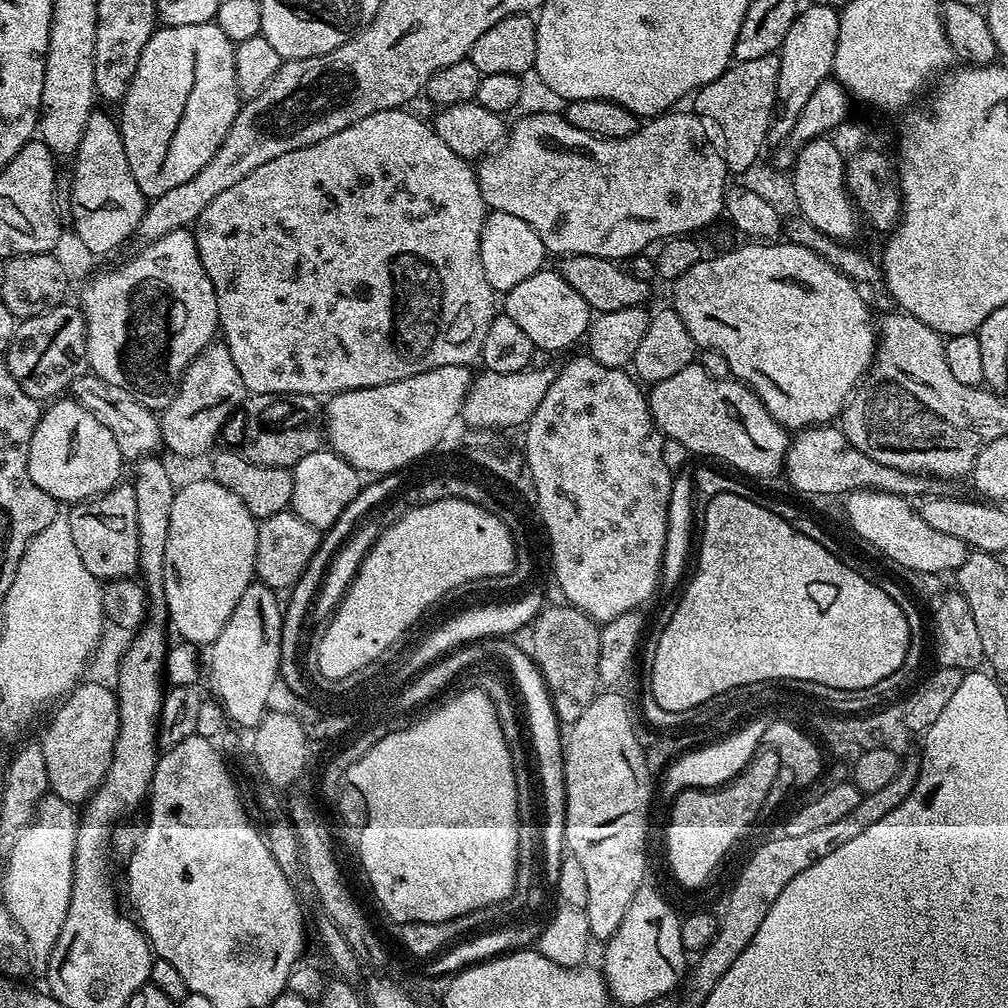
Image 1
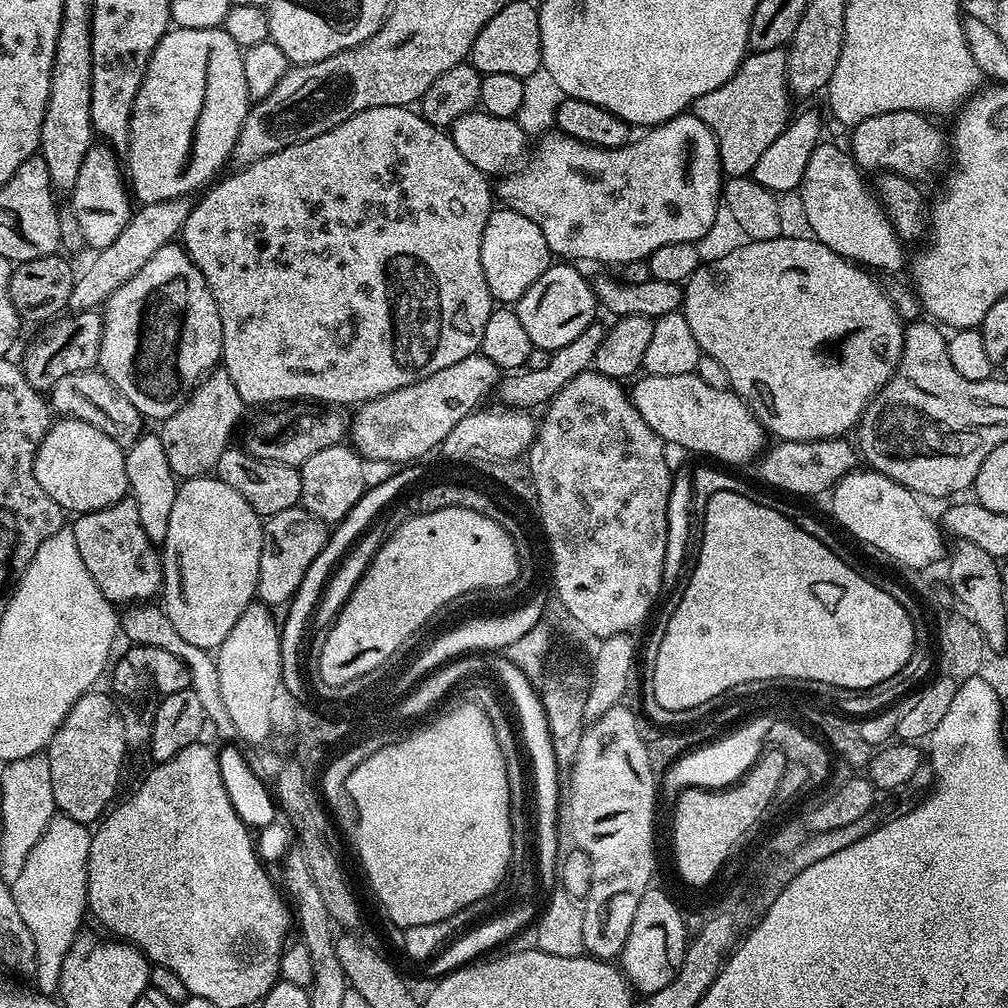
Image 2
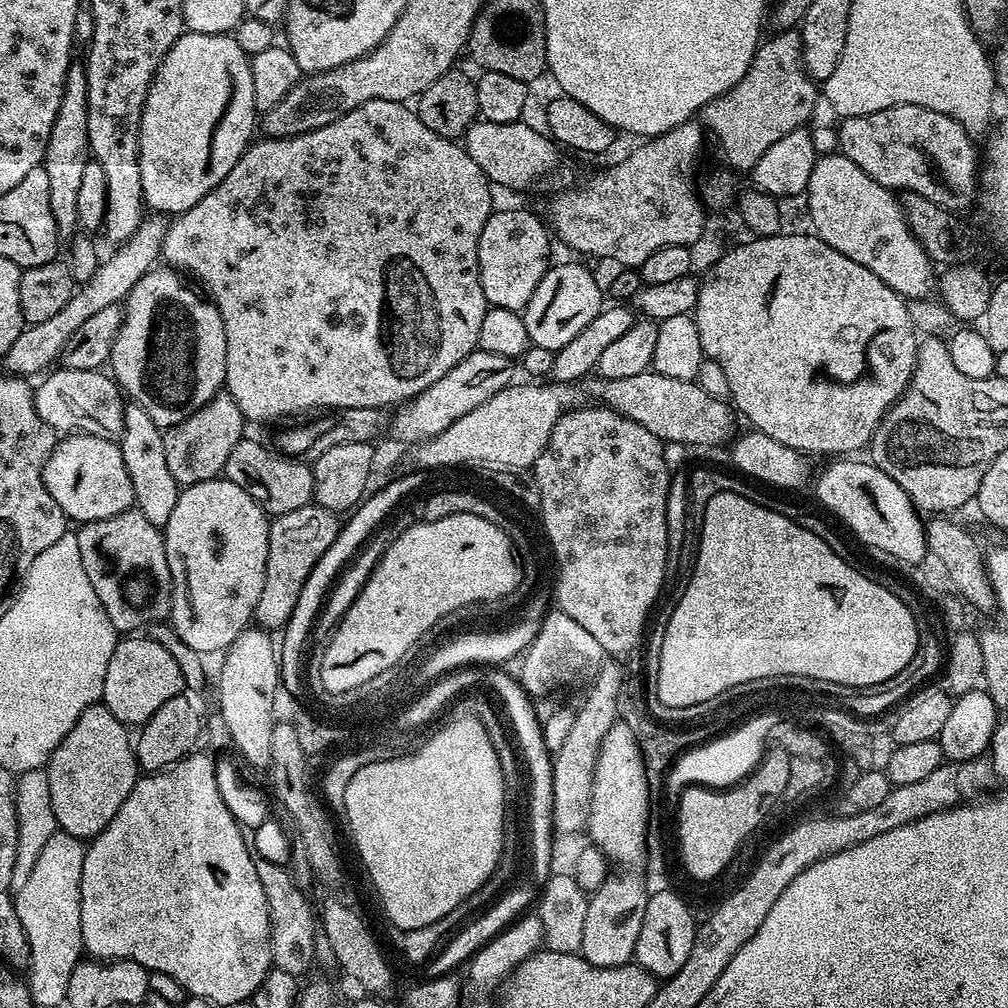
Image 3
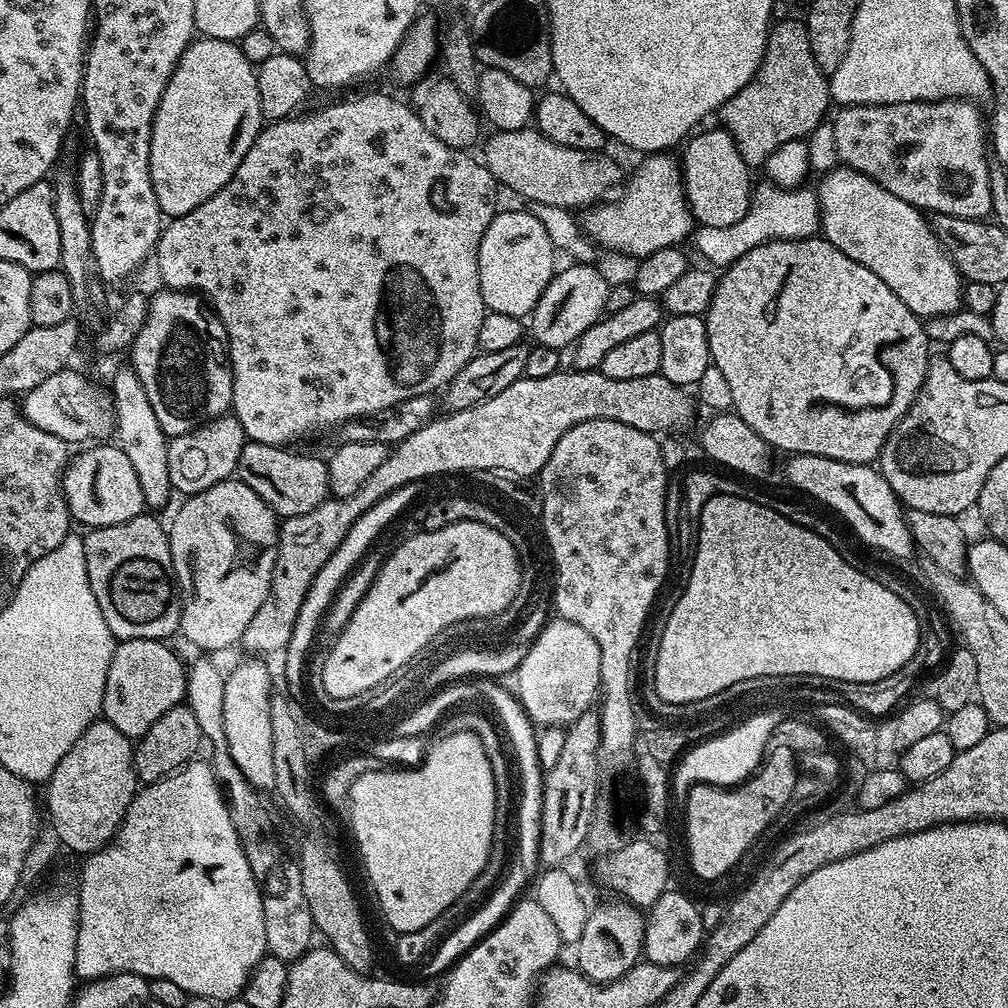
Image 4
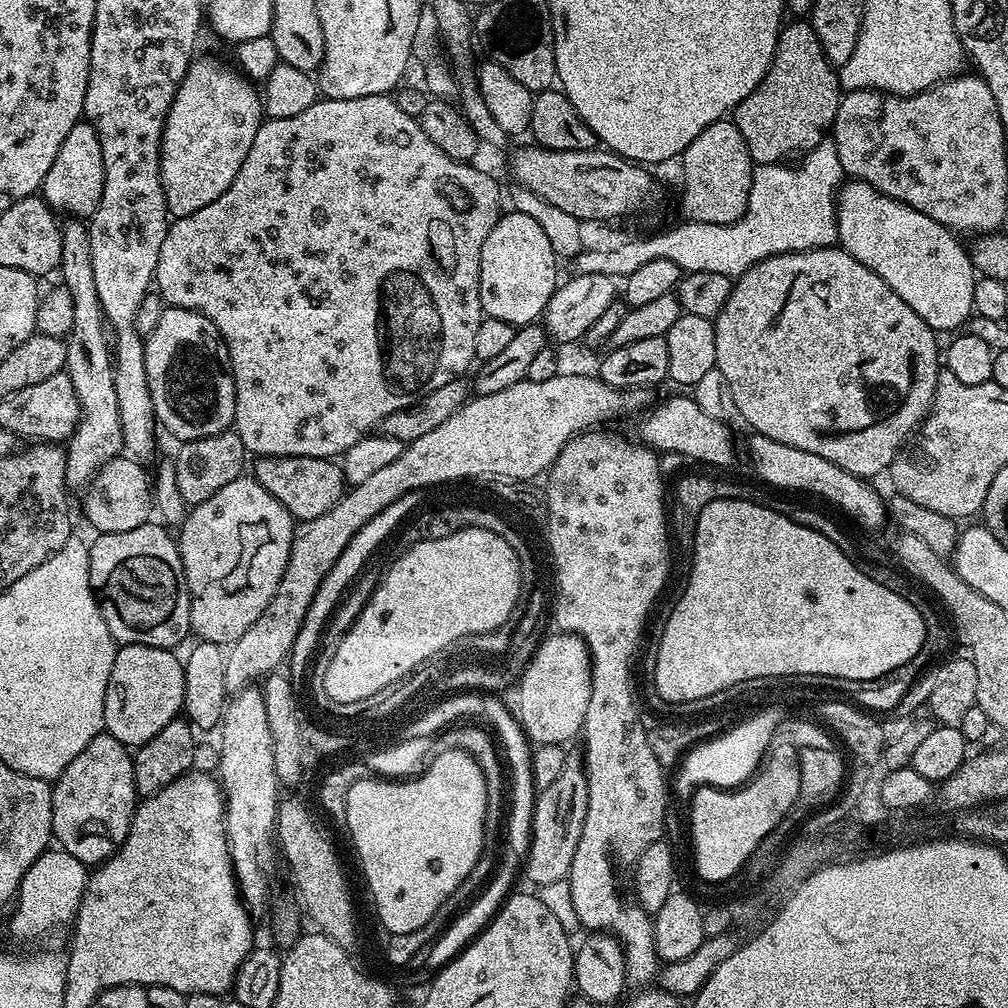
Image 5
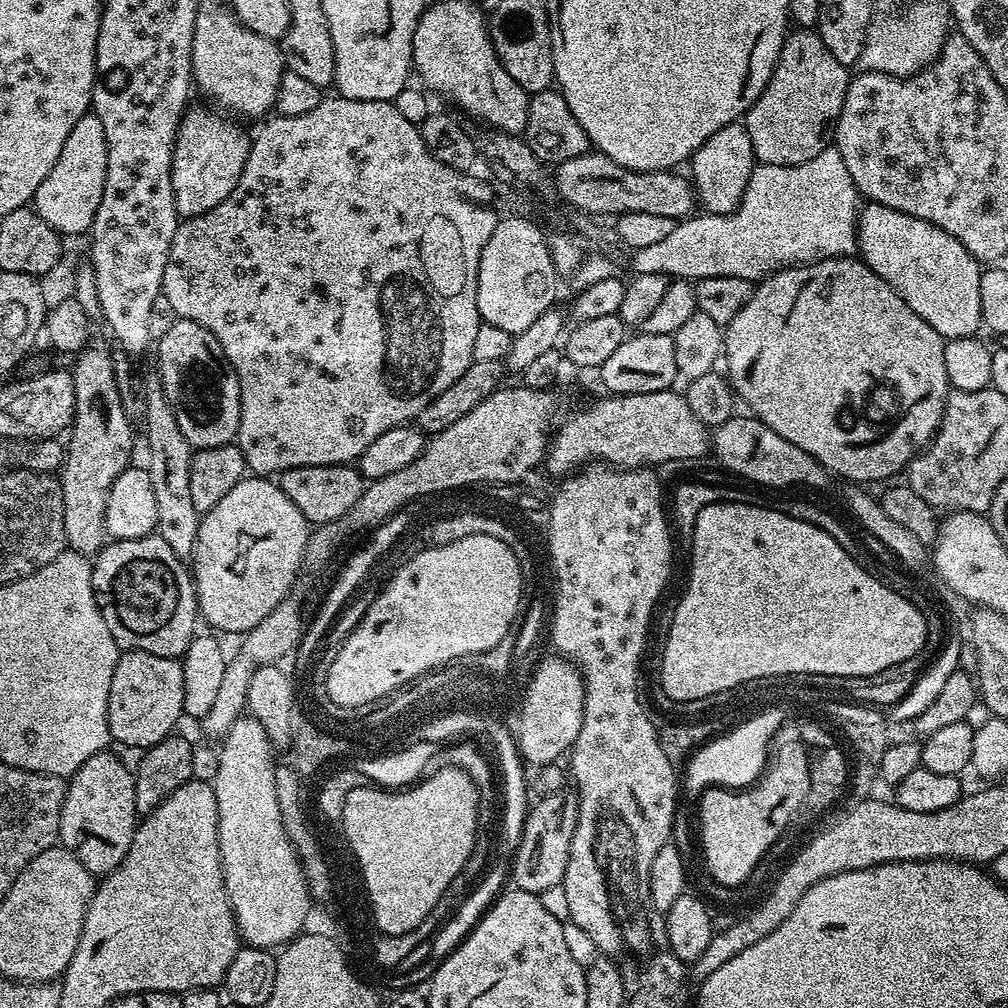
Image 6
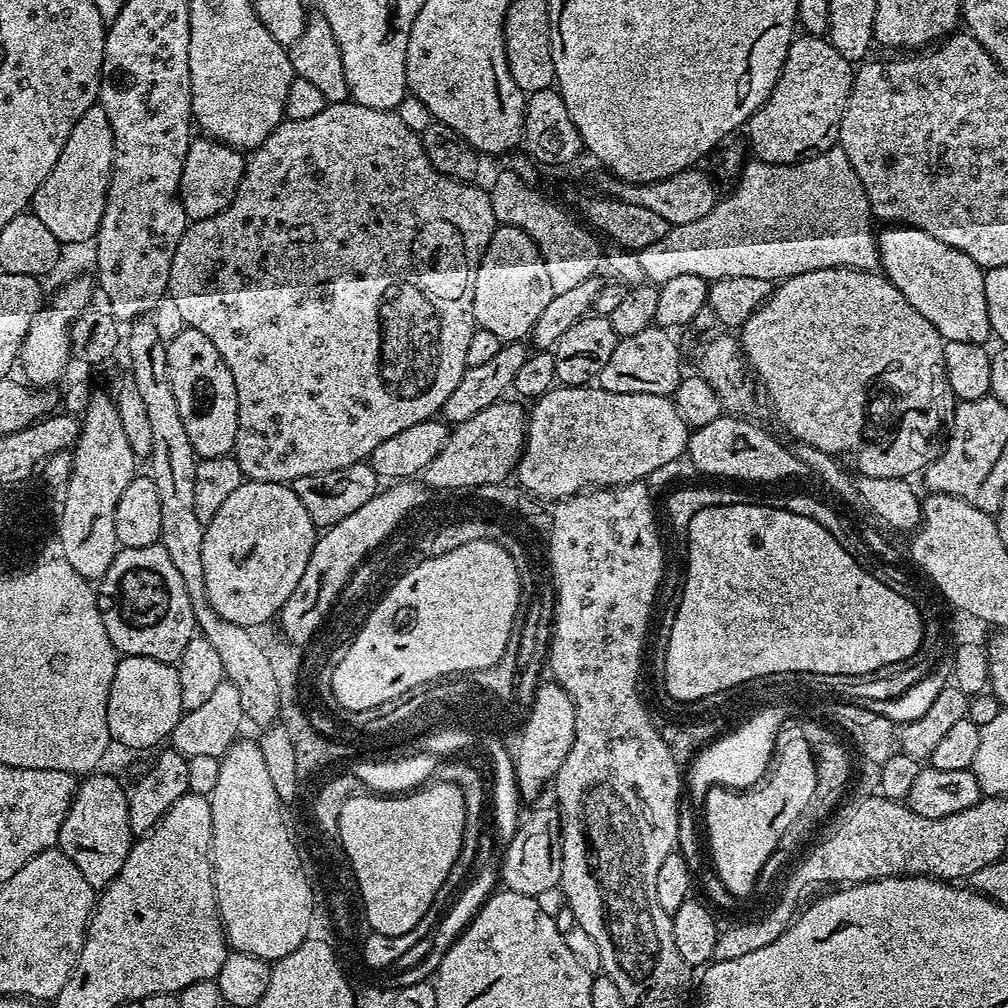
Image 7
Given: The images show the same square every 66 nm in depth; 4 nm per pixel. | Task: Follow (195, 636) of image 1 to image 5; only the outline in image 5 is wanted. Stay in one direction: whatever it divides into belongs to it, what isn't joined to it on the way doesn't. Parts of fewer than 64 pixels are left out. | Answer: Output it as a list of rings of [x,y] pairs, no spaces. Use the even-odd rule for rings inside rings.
[[[242,474],[234,482],[222,486],[222,490],[206,498],[206,502],[191,505],[184,523],[178,528],[178,547],[190,594],[191,631],[195,635],[197,632],[200,640],[230,646],[242,638],[250,626],[254,626],[262,610],[270,606],[270,598],[274,598],[278,582],[282,582],[282,574],[290,558],[293,531],[294,521],[286,506],[282,506],[282,502],[278,502],[270,490],[263,488],[248,474]]]

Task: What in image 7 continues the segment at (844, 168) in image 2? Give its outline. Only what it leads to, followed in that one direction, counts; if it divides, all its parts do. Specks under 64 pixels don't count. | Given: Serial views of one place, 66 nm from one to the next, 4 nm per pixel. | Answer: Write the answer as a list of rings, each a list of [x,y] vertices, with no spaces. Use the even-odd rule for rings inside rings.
[[[905,224],[881,227],[876,244],[880,247],[883,275],[945,341],[989,343],[992,331],[990,318],[986,318],[985,269],[980,268],[970,254],[962,254],[962,250],[938,242],[934,234],[908,228]]]

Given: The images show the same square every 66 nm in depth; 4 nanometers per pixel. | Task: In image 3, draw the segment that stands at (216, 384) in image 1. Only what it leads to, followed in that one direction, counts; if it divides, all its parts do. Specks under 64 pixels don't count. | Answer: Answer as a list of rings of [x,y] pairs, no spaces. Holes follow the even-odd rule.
[[[227,394],[216,396],[206,406],[202,406],[190,418],[164,432],[166,446],[166,466],[170,466],[170,474],[174,474],[177,484],[187,486],[217,479],[226,466],[226,458],[230,458],[230,450],[245,439],[246,421],[242,410]]]

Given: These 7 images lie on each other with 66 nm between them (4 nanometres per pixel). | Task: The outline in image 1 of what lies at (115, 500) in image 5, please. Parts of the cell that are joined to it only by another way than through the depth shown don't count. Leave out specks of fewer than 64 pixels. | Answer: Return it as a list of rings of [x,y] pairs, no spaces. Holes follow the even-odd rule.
[[[56,398],[41,411],[34,438],[30,438],[28,455],[28,473],[30,478],[34,478],[34,486],[46,490],[46,494],[50,494],[58,502],[64,503],[65,500],[65,505],[71,506],[79,504],[81,500],[93,500],[95,496],[109,492],[115,484],[121,483],[120,471],[124,467],[126,461],[118,450],[118,442],[114,442],[114,434],[110,434],[108,427],[79,400]]]

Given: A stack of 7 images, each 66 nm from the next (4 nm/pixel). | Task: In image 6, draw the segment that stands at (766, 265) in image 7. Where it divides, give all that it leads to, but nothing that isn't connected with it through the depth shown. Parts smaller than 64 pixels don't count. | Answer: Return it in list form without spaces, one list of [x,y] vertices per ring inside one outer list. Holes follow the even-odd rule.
[[[834,146],[822,150],[818,158],[810,158],[810,162],[794,166],[757,163],[736,210],[728,214],[693,214],[679,221],[665,239],[631,253],[631,271],[635,274],[661,272],[669,278],[693,282],[719,276],[759,282],[773,272],[793,268],[796,264],[813,264],[816,260],[829,260],[835,256],[852,256],[858,248],[856,221],[860,218],[861,207],[862,197],[856,191],[854,178],[850,178],[850,170],[846,170],[846,162],[842,162],[842,154]]]

